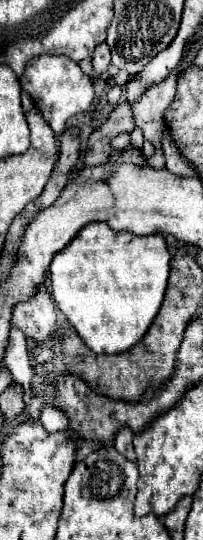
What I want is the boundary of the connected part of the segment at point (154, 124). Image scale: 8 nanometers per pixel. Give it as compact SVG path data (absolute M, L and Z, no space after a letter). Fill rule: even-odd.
M174 70L166 80L148 88L140 102L132 106L134 124L144 132L144 138L150 140L156 149L155 154L147 161L156 169L165 167L165 158L160 142L160 134L164 132L164 112L174 100L174 84L180 70Z

